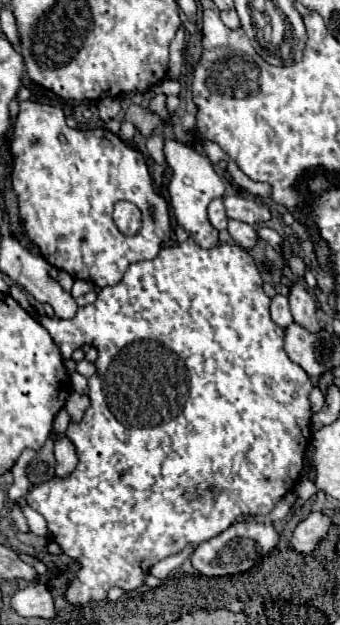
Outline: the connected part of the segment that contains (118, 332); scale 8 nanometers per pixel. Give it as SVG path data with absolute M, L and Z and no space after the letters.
M192 238L172 248L164 248L158 252L156 258L130 264L124 272L124 278L116 286L106 286L98 292L98 298L92 304L80 306L76 316L70 320L38 316L32 312L34 318L50 332L52 340L58 344L64 360L70 360L72 352L82 346L94 346L98 350L96 364L96 380L88 380L92 386L90 390L90 408L86 410L80 424L70 424L66 430L68 440L74 444L78 454L78 466L68 478L52 478L28 492L28 506L40 512L46 522L48 530L56 544L62 546L64 554L78 560L82 570L70 584L66 592L66 600L72 604L88 604L92 600L106 598L108 590L120 586L122 590L134 590L144 584L144 576L150 568L166 556L182 552L188 544L200 544L204 540L214 538L230 524L234 524L242 514L268 514L274 506L284 498L284 494L296 484L298 474L304 464L304 450L312 440L310 432L310 390L312 382L308 374L294 362L290 362L288 354L284 352L284 330L276 326L270 318L270 298L262 290L260 272L252 260L252 256L236 246L236 244L220 244L212 250L200 248Z

